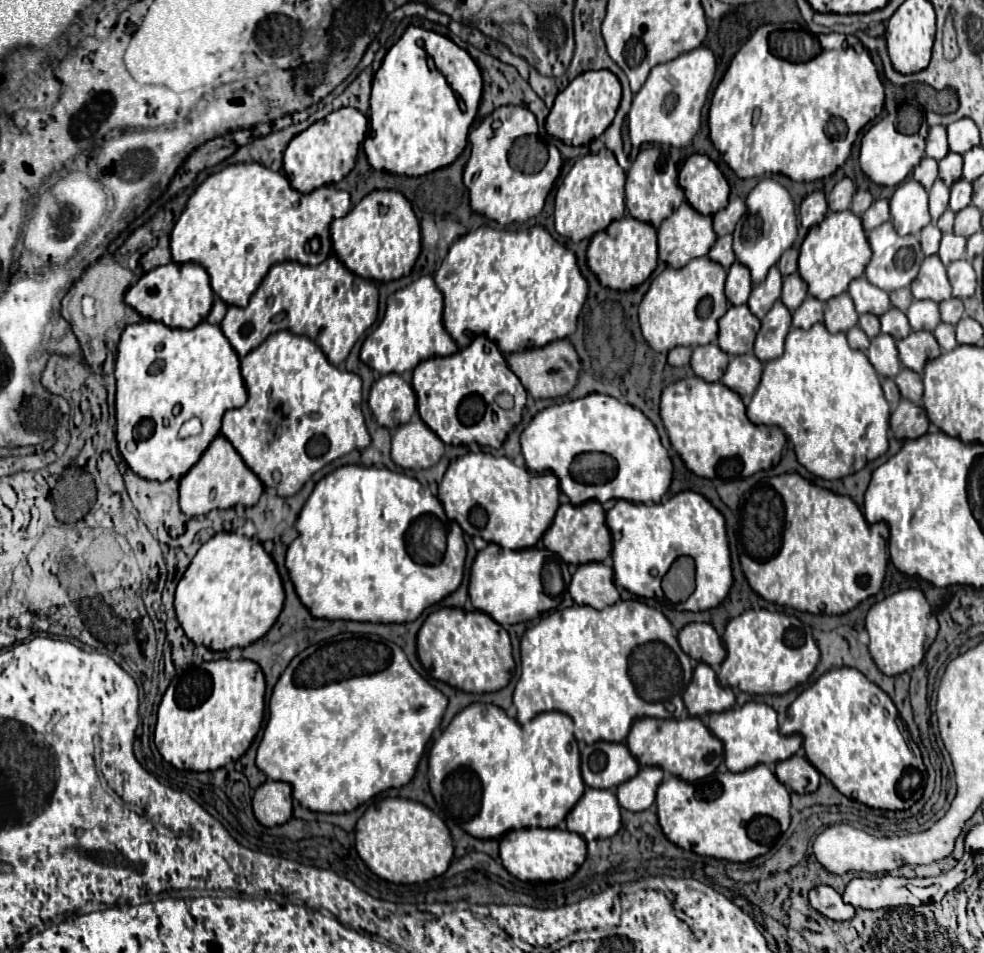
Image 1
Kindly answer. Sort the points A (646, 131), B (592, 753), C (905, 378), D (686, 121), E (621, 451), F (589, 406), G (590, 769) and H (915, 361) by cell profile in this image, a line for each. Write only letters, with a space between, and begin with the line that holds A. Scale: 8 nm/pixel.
A D
B G
C
E F
H

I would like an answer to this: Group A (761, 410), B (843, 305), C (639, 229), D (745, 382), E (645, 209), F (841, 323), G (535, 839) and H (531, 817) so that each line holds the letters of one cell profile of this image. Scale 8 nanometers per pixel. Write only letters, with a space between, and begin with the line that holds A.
A
B F
C
D
E
G
H

